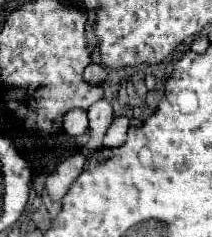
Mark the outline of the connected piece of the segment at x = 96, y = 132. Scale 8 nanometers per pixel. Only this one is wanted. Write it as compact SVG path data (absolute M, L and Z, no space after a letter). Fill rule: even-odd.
M97 101L95 105L89 107L87 117L89 117L89 143L81 149L81 153L89 157L97 149L101 149L103 135L105 135L105 131L109 129L109 125L113 121L113 109L107 101Z

